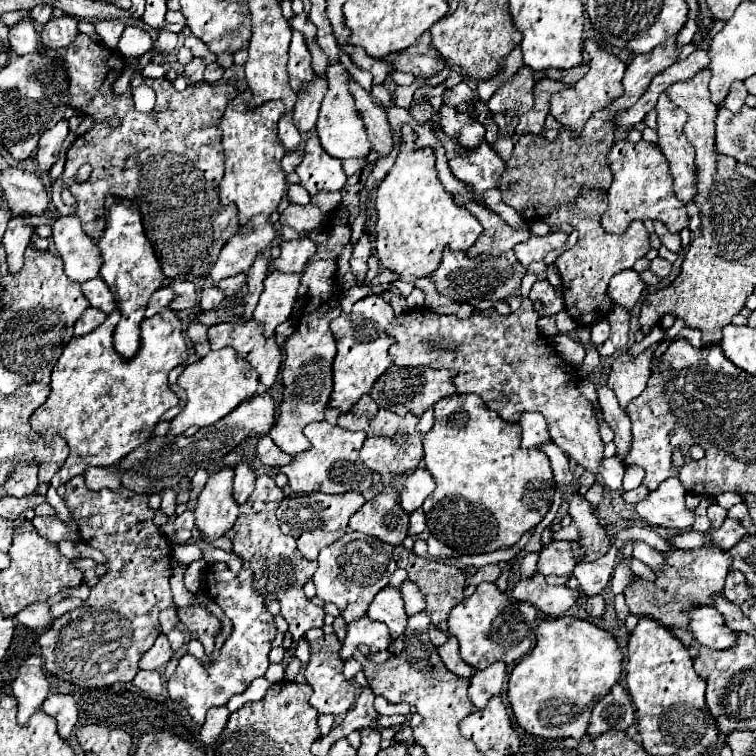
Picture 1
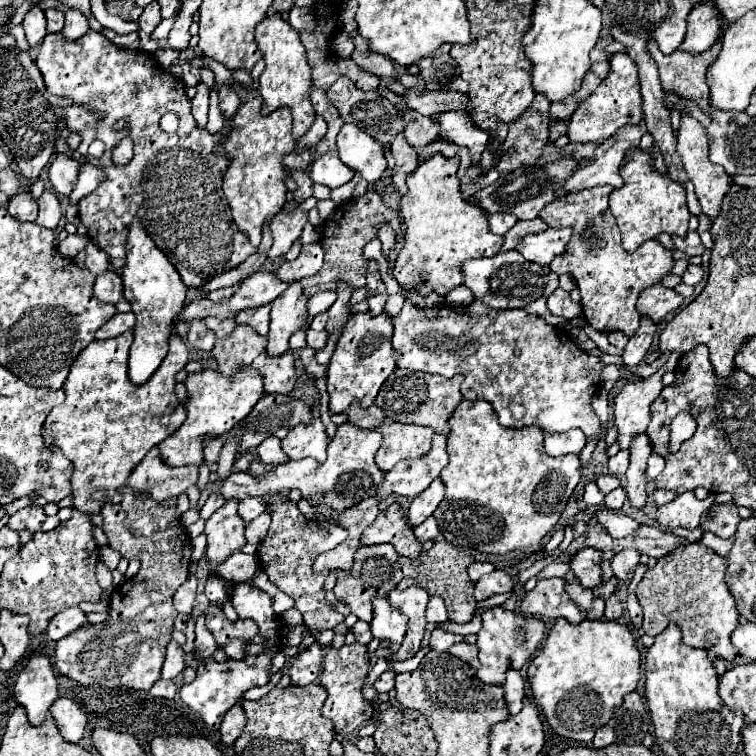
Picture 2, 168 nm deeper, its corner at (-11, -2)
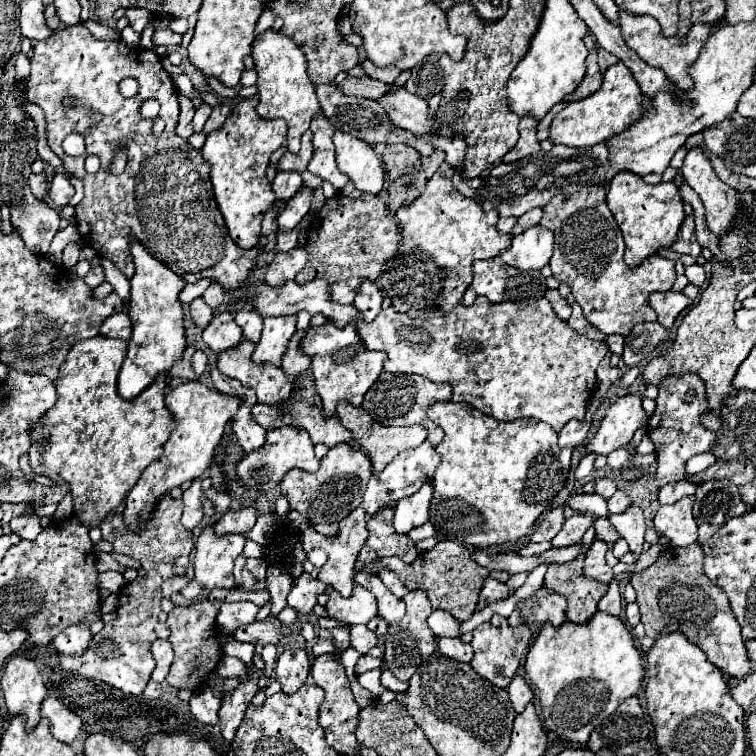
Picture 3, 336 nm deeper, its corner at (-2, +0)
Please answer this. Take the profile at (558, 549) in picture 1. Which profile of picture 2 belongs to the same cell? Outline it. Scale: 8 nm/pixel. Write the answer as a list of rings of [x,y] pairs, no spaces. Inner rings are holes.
[[[583,547],[579,549],[571,561],[569,567],[575,573],[575,577],[579,579],[579,583],[583,587],[597,587],[601,581],[601,551],[593,549],[593,547]]]

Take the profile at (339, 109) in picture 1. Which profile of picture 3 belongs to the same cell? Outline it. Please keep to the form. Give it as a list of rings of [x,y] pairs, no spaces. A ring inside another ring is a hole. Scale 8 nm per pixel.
[[[342,131],[334,133],[334,145],[338,169],[348,175],[358,191],[378,195],[384,183],[384,169],[374,149],[366,141]]]

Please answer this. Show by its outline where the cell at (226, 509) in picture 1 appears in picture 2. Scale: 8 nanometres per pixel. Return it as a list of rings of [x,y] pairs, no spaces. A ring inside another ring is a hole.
[[[227,499],[223,507],[219,507],[207,521],[205,521],[205,535],[207,535],[207,559],[213,563],[221,563],[231,555],[231,551],[241,549],[245,541],[245,523],[237,513],[239,499]]]

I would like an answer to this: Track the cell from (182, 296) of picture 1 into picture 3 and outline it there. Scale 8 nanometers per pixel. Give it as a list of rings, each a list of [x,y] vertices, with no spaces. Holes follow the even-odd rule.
[[[218,313],[204,329],[204,343],[216,353],[222,353],[230,347],[240,345],[242,339],[244,339],[242,331],[236,325],[232,313]]]

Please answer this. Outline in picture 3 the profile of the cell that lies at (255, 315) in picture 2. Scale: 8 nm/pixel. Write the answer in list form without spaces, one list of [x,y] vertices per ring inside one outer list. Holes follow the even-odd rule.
[[[242,309],[236,313],[236,323],[242,327],[242,333],[244,333],[244,339],[246,341],[252,341],[252,343],[258,343],[260,341],[260,333],[262,333],[262,317],[254,311],[248,311],[248,309]]]

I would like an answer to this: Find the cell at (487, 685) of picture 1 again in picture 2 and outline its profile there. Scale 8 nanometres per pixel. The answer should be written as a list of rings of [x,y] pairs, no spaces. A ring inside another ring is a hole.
[[[507,671],[505,677],[507,677],[503,683],[505,703],[507,703],[509,713],[517,715],[521,711],[521,701],[525,697],[525,679],[521,677],[519,671]]]

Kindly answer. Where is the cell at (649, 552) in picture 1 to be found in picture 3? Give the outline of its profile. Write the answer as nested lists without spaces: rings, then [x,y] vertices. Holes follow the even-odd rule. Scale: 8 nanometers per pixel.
[[[570,495],[566,499],[566,505],[570,505],[574,511],[590,513],[594,517],[606,517],[608,515],[608,501],[600,495]]]

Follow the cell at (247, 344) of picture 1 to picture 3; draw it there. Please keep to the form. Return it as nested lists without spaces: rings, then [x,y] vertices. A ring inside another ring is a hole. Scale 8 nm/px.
[[[242,341],[238,347],[218,353],[218,369],[232,379],[238,379],[242,385],[250,387],[258,395],[258,403],[278,405],[290,399],[292,383],[280,367],[274,365],[256,365],[252,361],[254,343]]]

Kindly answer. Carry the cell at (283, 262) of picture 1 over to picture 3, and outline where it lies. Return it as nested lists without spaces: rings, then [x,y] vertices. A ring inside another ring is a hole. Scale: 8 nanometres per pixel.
[[[296,247],[286,253],[276,253],[274,261],[266,269],[264,281],[270,287],[284,285],[286,281],[292,281],[304,269],[306,261],[308,261],[308,251],[302,247]]]

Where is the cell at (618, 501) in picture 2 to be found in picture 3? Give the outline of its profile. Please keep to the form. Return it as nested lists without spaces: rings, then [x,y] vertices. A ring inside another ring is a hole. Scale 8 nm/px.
[[[620,489],[608,499],[608,509],[610,509],[610,513],[624,513],[630,505],[632,505],[632,501],[630,501],[628,495],[626,495],[624,491],[620,491]]]

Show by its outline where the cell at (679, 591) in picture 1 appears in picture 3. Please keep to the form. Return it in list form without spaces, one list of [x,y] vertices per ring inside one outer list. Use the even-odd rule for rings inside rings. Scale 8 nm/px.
[[[694,543],[682,549],[668,547],[648,569],[632,573],[630,583],[638,595],[636,603],[642,613],[642,623],[646,627],[646,635],[652,639],[656,639],[660,633],[684,633],[722,673],[740,679],[752,671],[746,645],[740,635],[740,625],[732,615],[726,593],[710,583],[702,571],[702,563],[702,549],[698,543]]]

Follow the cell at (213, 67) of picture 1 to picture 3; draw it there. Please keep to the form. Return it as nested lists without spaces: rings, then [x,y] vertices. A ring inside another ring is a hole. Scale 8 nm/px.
[[[224,103],[224,105],[220,105],[220,107],[214,107],[210,119],[208,119],[206,125],[204,125],[204,133],[208,135],[208,133],[212,133],[212,131],[218,131],[218,129],[224,125],[224,121],[226,121],[228,115],[230,115],[230,105],[228,105],[228,103]]]

